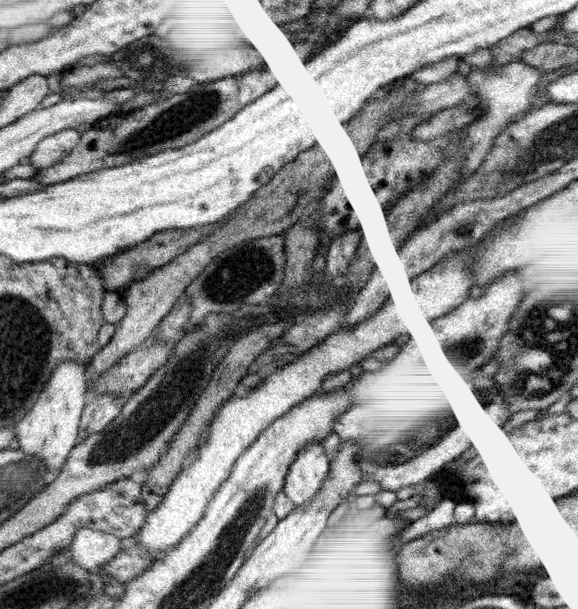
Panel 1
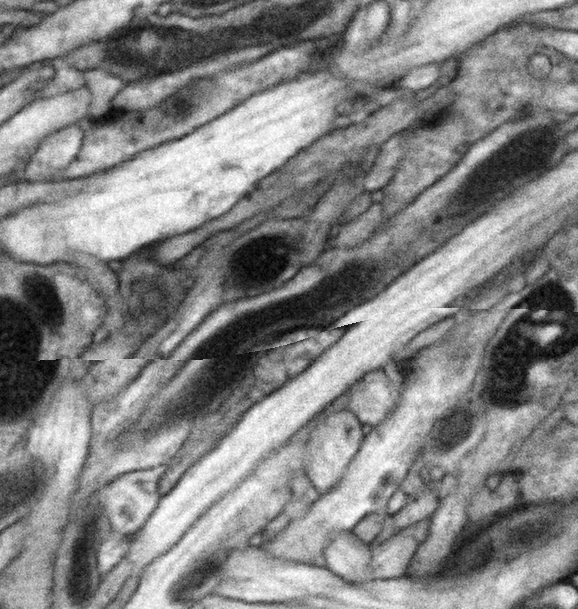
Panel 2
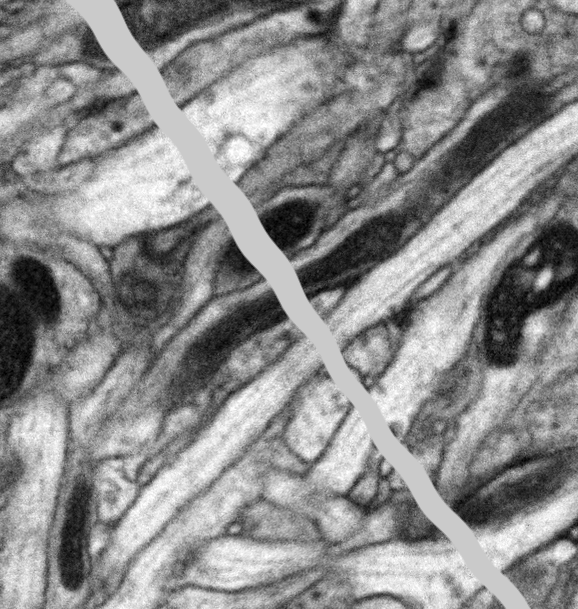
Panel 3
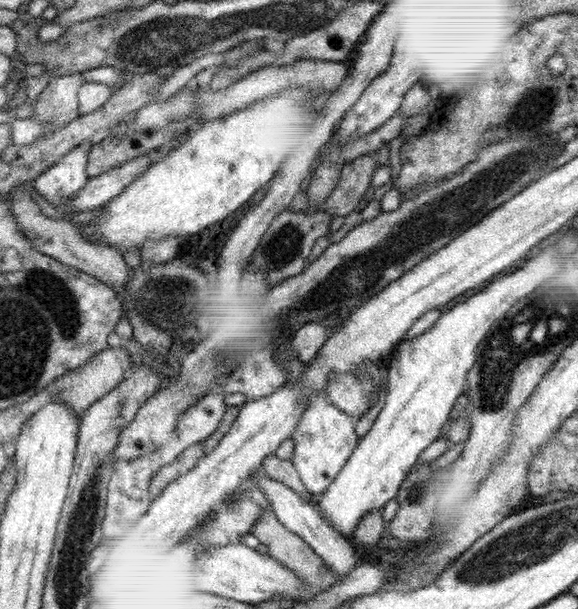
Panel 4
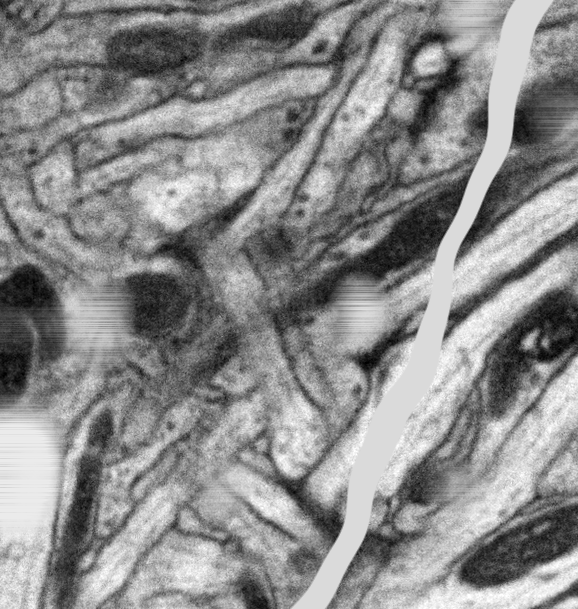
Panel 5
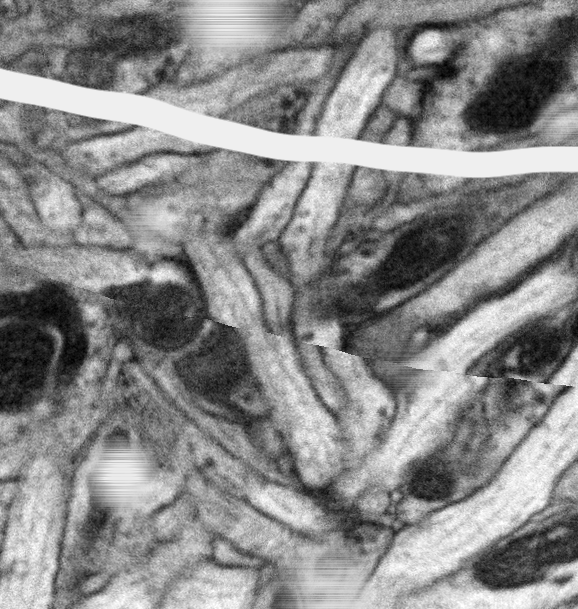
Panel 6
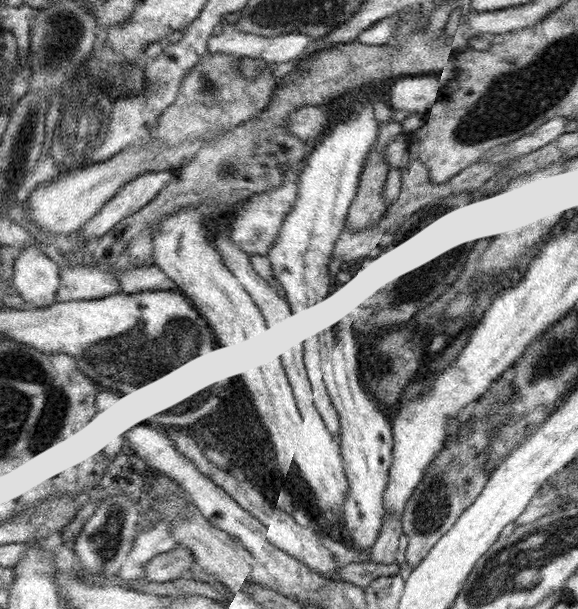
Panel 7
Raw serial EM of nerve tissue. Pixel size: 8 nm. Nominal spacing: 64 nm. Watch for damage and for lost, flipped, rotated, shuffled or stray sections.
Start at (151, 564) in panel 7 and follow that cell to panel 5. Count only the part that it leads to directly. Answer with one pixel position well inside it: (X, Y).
(162, 471)

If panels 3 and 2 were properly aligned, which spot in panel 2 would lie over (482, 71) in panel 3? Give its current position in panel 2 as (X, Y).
(485, 114)

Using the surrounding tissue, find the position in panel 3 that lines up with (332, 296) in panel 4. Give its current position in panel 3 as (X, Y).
(350, 260)

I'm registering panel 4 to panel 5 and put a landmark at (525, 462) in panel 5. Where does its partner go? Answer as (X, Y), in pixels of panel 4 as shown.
(519, 459)

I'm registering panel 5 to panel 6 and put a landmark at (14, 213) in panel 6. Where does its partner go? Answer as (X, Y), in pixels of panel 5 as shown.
(13, 202)

